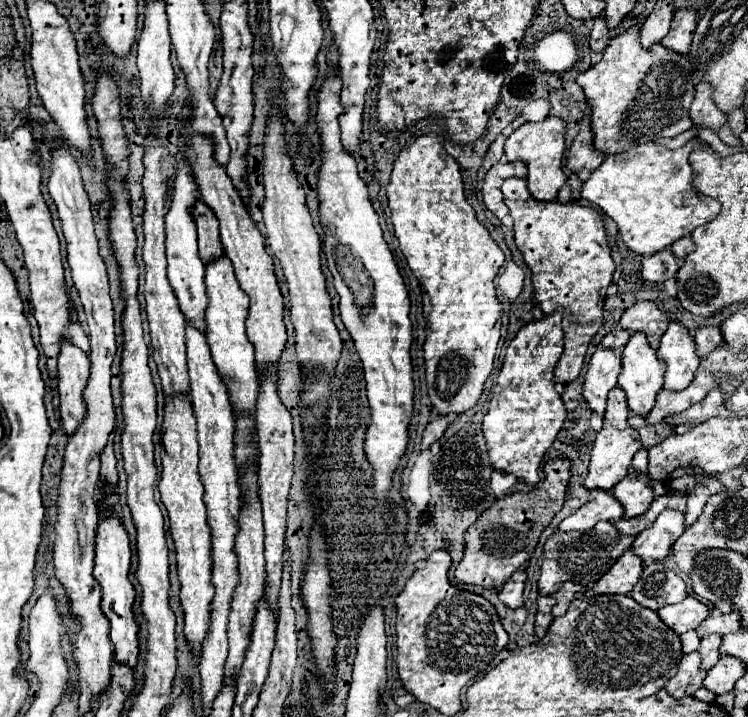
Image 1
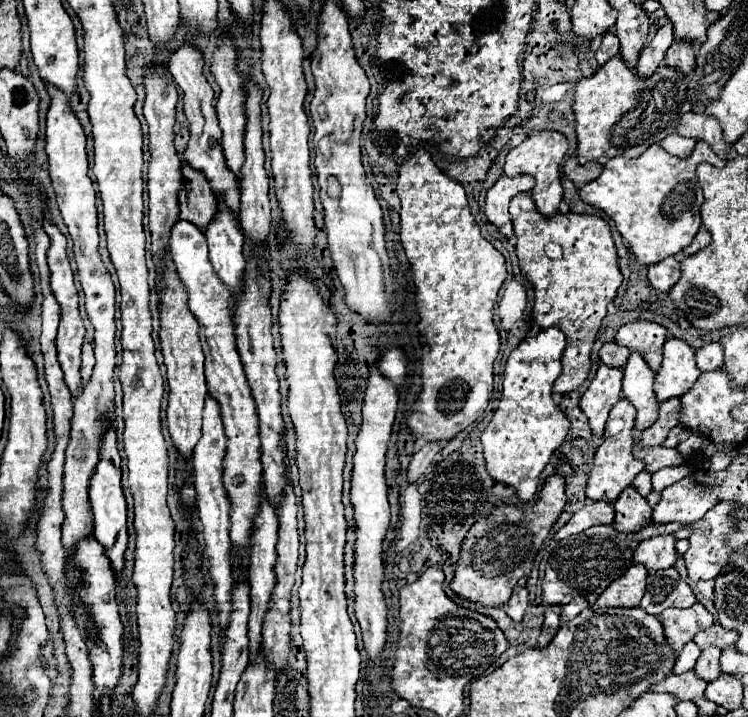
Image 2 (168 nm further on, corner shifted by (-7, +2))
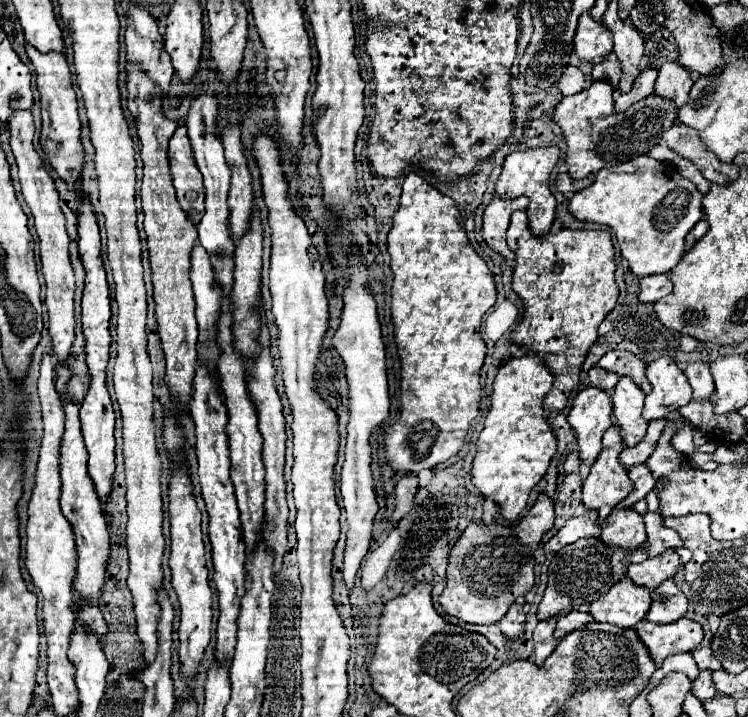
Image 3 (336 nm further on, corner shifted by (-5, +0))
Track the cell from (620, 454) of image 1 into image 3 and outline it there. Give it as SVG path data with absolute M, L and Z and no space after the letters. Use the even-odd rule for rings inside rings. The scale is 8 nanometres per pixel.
M610 426L604 434L604 448L582 488L582 504L586 510L614 508L632 492L632 480L618 460L622 450L624 442L620 440L620 432L616 432L616 426Z

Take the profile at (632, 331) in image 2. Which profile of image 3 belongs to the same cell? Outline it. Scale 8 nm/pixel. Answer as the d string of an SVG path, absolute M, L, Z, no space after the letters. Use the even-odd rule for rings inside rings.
M610 350L610 352L606 352L598 360L598 366L608 370L608 372L614 372L618 376L632 378L634 384L640 390L644 390L644 394L652 392L652 388L650 388L650 384L646 380L646 364L638 356L634 356L634 354L626 352L626 350Z

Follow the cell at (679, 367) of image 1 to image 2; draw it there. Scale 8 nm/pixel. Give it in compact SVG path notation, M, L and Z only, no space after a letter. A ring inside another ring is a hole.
M668 338L664 344L664 360L656 374L654 392L660 402L684 396L700 374L702 372L694 362L694 348L680 338Z

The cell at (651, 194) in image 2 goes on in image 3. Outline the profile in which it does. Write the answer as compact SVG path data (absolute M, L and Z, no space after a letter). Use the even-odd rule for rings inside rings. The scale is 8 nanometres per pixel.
M638 156L614 168L602 168L592 186L576 192L568 212L580 222L606 224L618 238L620 254L638 278L670 272L684 254L684 236L702 218L702 194L672 166Z

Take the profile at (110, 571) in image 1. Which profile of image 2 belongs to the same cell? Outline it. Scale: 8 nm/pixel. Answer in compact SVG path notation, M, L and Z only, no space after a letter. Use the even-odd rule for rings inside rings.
M110 428L102 440L102 454L100 462L94 470L92 482L90 482L90 504L94 512L94 538L104 546L104 554L110 560L110 566L114 570L116 580L122 576L124 570L124 552L128 546L128 528L126 528L126 498L120 484L122 472L120 472L120 454L116 448L116 430Z

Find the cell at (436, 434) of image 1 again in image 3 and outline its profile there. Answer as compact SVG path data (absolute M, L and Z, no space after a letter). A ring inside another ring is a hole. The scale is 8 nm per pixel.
M400 476L398 484L396 484L396 492L394 492L394 496L396 496L396 508L388 516L390 524L400 522L410 512L416 492L418 492L418 478L416 476Z

